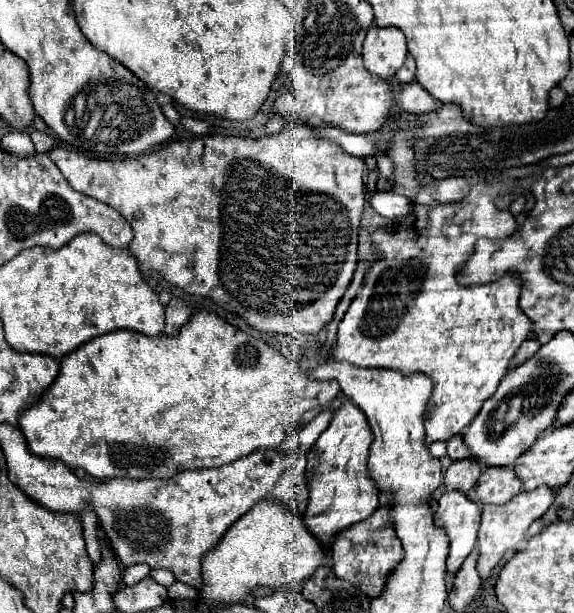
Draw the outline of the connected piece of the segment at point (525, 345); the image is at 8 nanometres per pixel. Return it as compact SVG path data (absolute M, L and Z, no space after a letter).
M536 338L522 342L522 346L518 348L518 352L516 352L516 356L514 356L514 360L512 360L510 368L514 368L514 366L518 366L518 364L526 362L526 360L528 360L532 354L536 354L536 344L540 344Z

